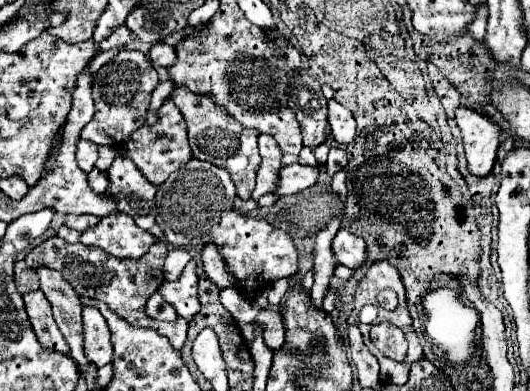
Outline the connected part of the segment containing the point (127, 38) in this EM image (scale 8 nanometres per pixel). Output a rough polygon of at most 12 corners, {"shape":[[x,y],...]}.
{"shape":[[120,25],[102,41],[102,51],[128,45],[134,35]]}

